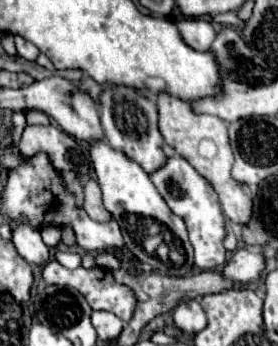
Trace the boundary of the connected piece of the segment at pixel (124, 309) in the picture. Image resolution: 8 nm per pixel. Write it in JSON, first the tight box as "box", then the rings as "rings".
{"box":[43,261,137,323],"rings":[[[49,261],[43,267],[43,279],[47,285],[57,285],[57,287],[73,287],[77,289],[87,303],[95,309],[95,311],[111,311],[115,313],[119,319],[123,319],[125,323],[133,317],[133,311],[137,309],[137,297],[133,293],[133,289],[129,289],[127,285],[121,285],[115,281],[113,273],[109,269],[103,267],[93,267],[93,269],[85,269],[85,267],[77,267],[77,269],[65,269],[59,261]]]}

